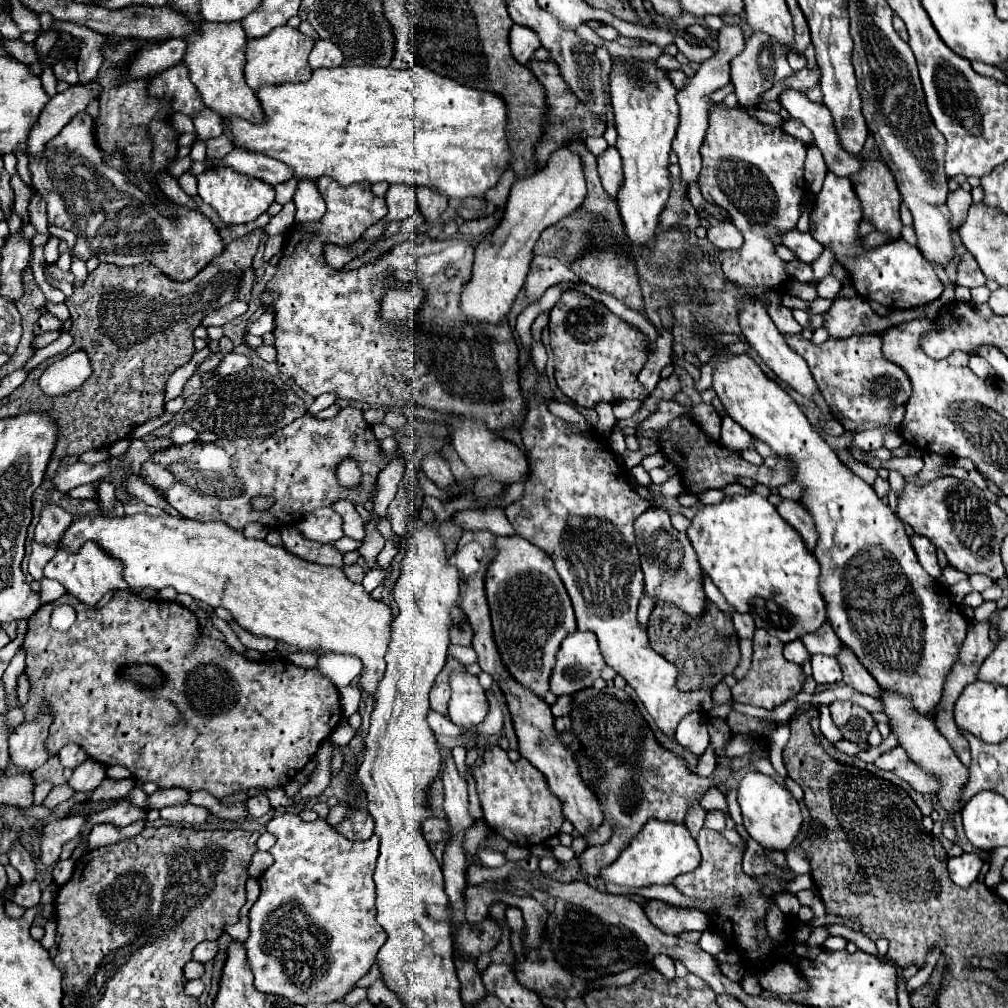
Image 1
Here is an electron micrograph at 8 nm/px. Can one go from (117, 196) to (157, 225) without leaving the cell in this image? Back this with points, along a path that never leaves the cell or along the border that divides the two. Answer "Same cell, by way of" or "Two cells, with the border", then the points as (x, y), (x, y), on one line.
Same cell, by way of (132, 205)

